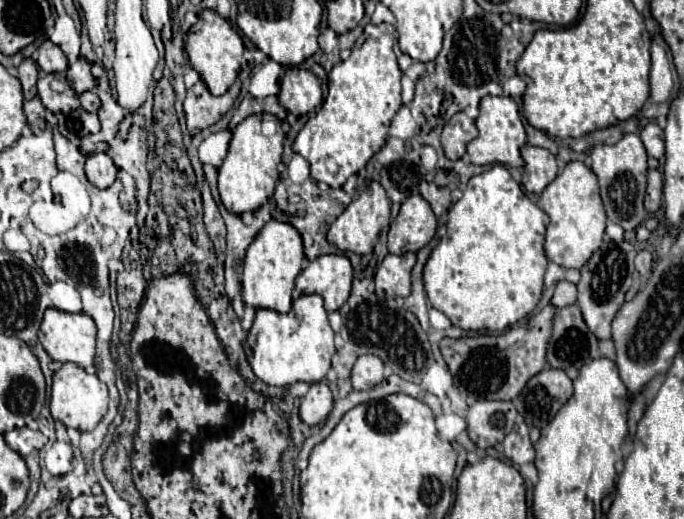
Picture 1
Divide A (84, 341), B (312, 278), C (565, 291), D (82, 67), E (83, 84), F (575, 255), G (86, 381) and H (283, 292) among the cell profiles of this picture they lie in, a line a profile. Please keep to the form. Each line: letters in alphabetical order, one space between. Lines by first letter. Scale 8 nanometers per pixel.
A
B
C
D E
F
G
H

